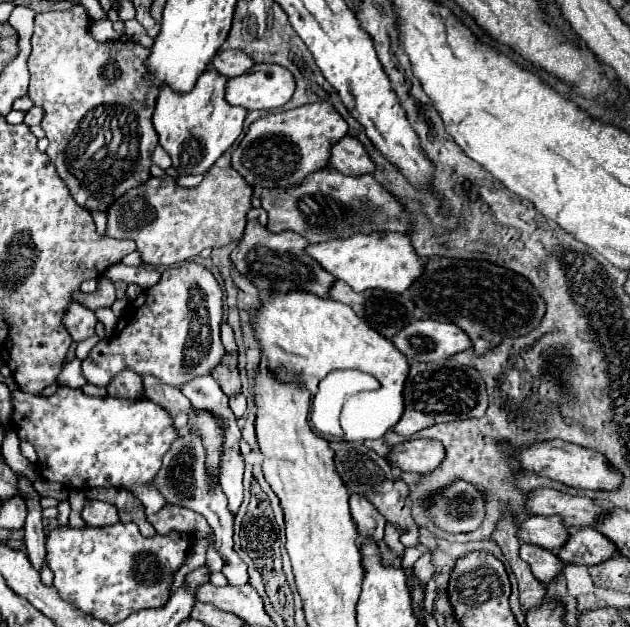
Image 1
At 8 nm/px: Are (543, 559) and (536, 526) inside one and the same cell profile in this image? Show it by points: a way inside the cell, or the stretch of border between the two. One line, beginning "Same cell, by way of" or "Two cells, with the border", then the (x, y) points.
Two cells, with the border (520, 543), (529, 543), (530, 545), (542, 546), (544, 549), (549, 549), (553, 552), (557, 552)

